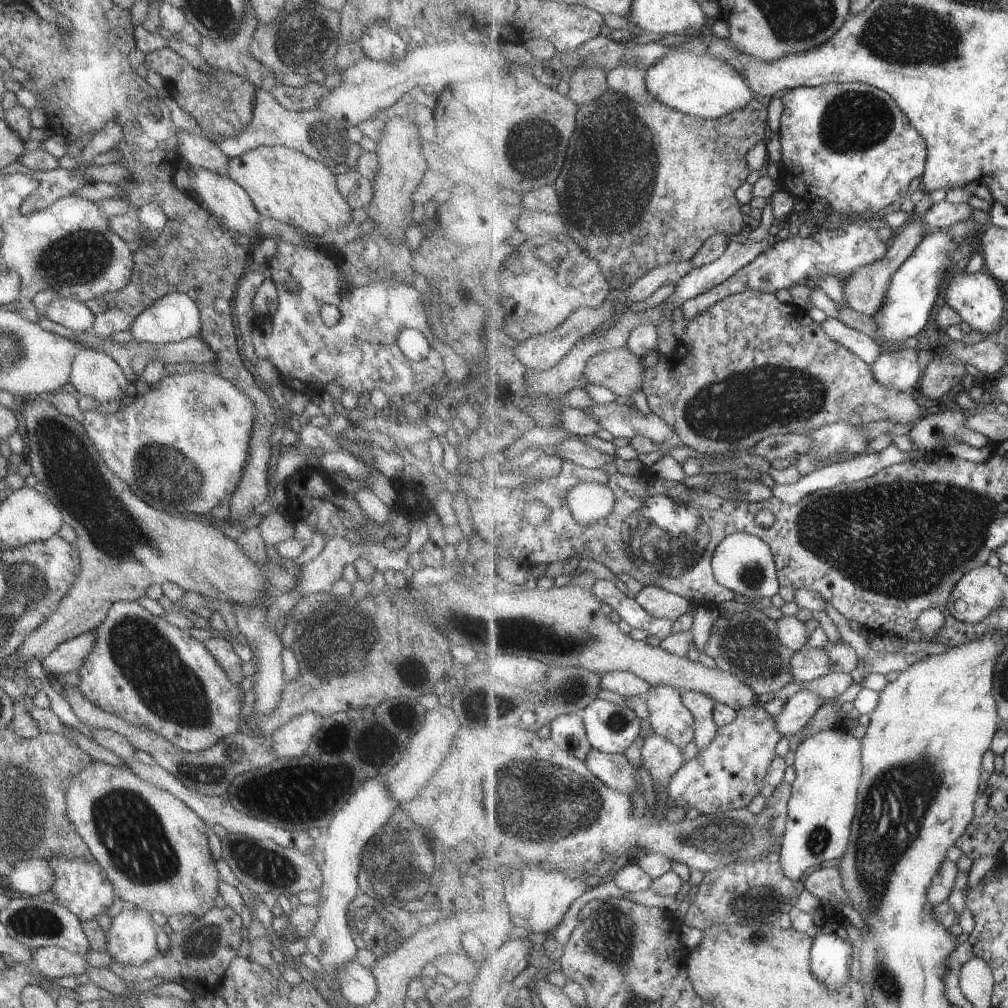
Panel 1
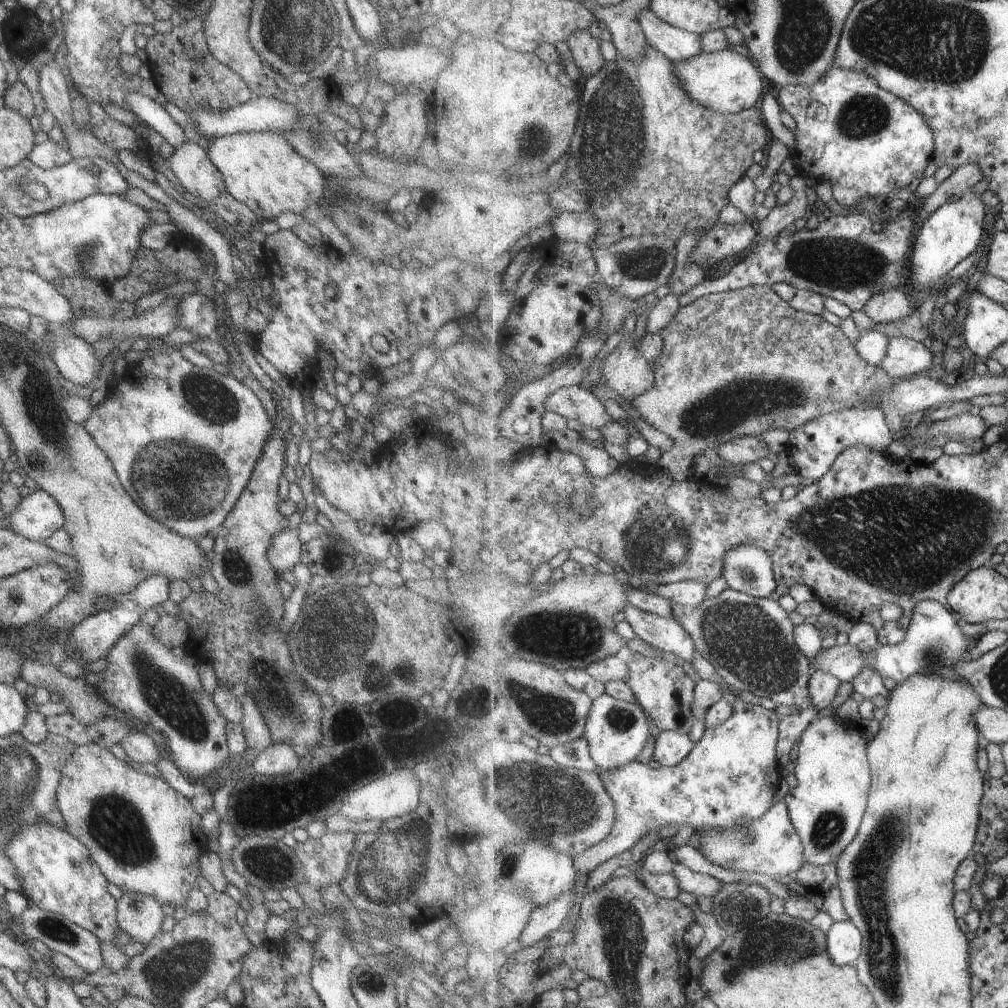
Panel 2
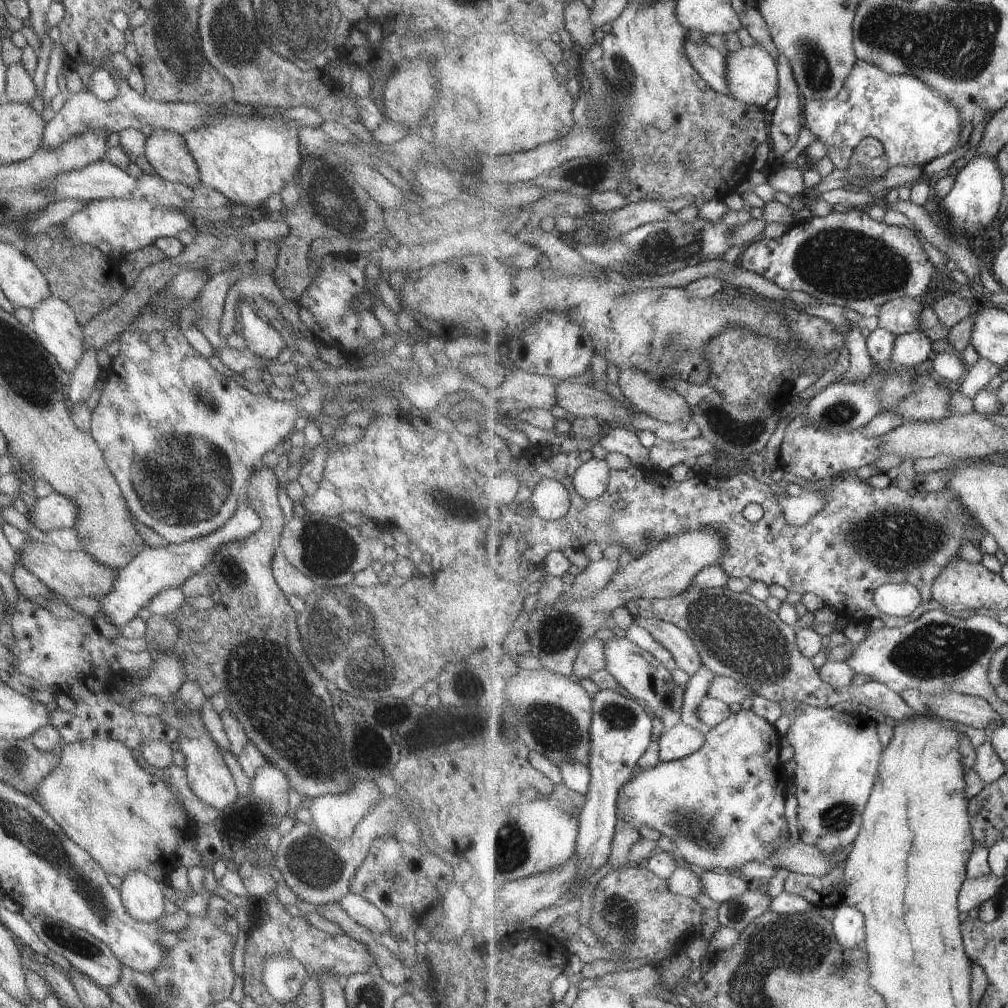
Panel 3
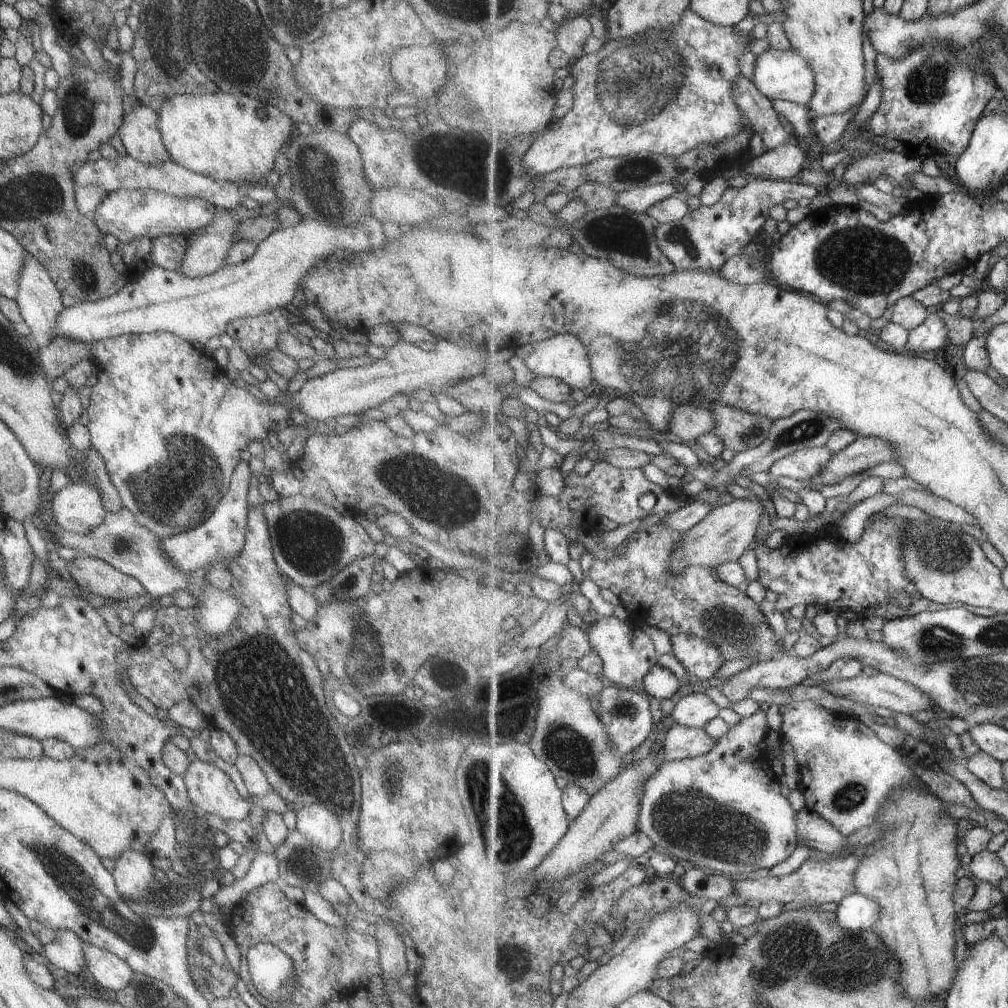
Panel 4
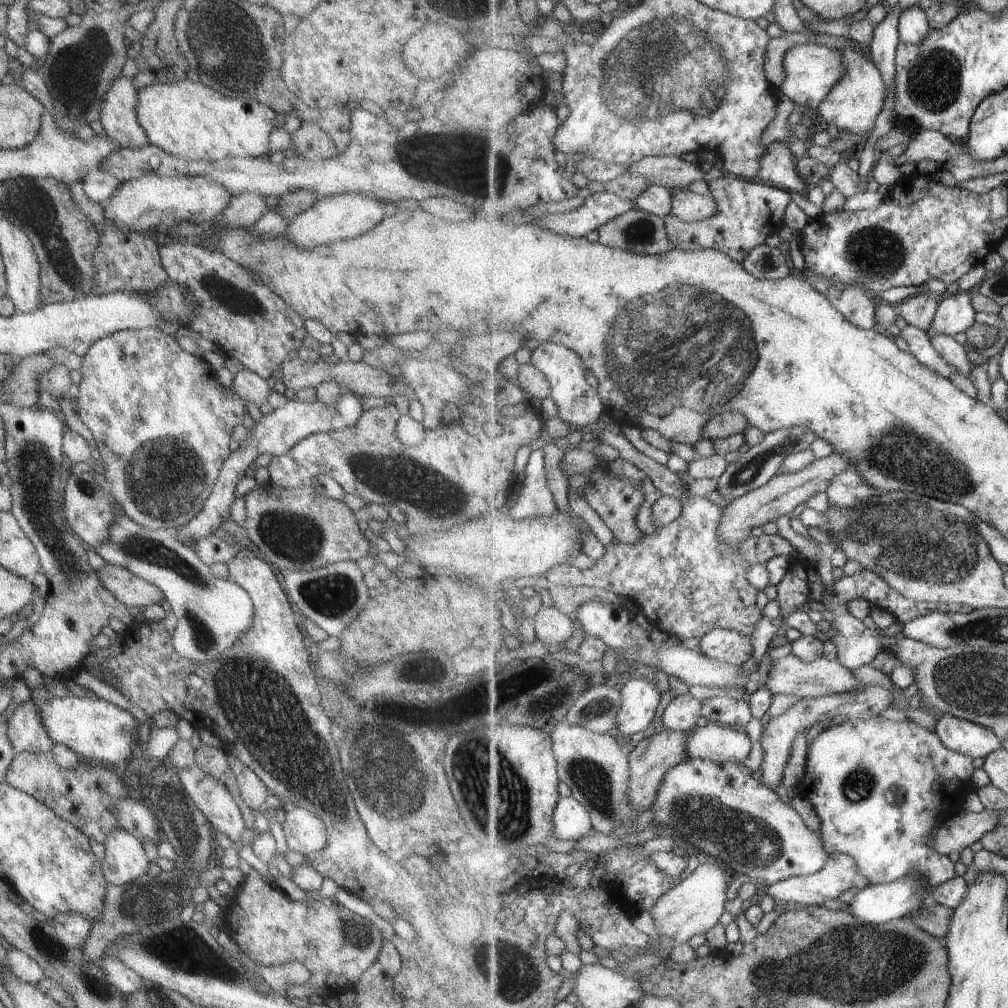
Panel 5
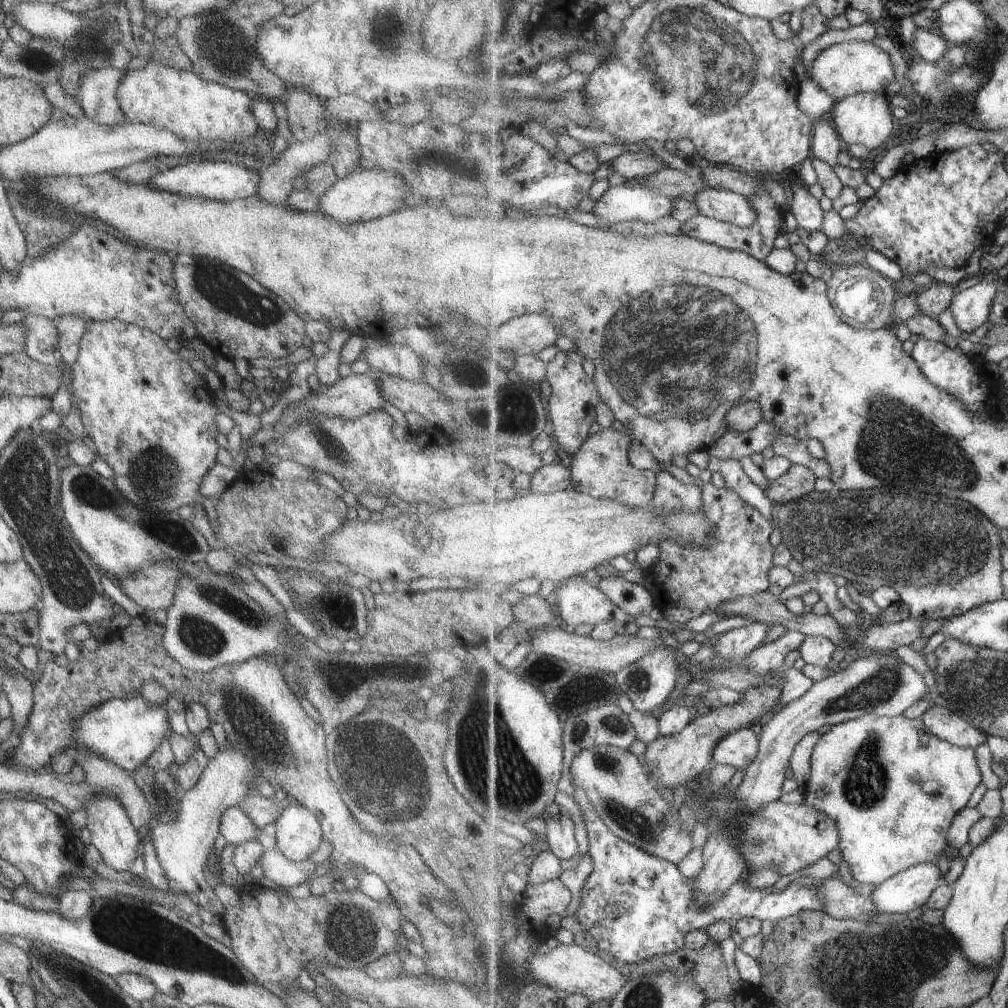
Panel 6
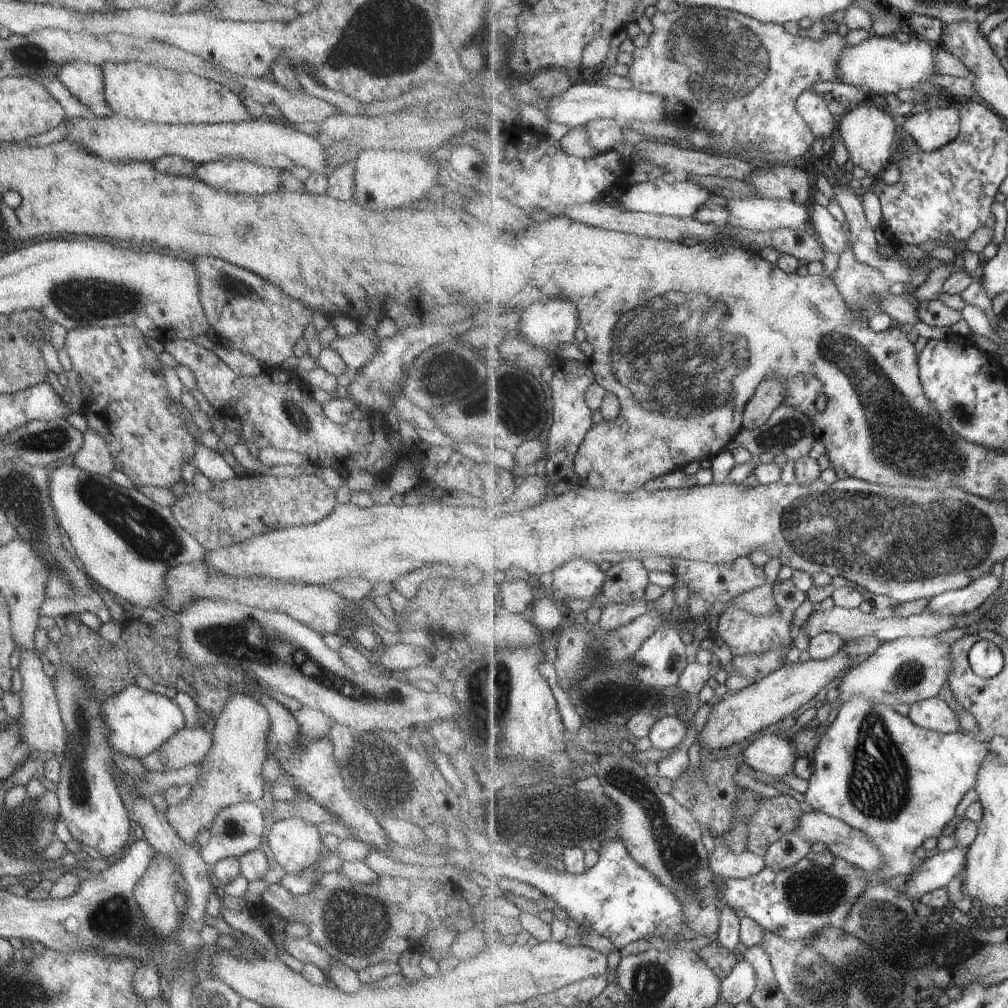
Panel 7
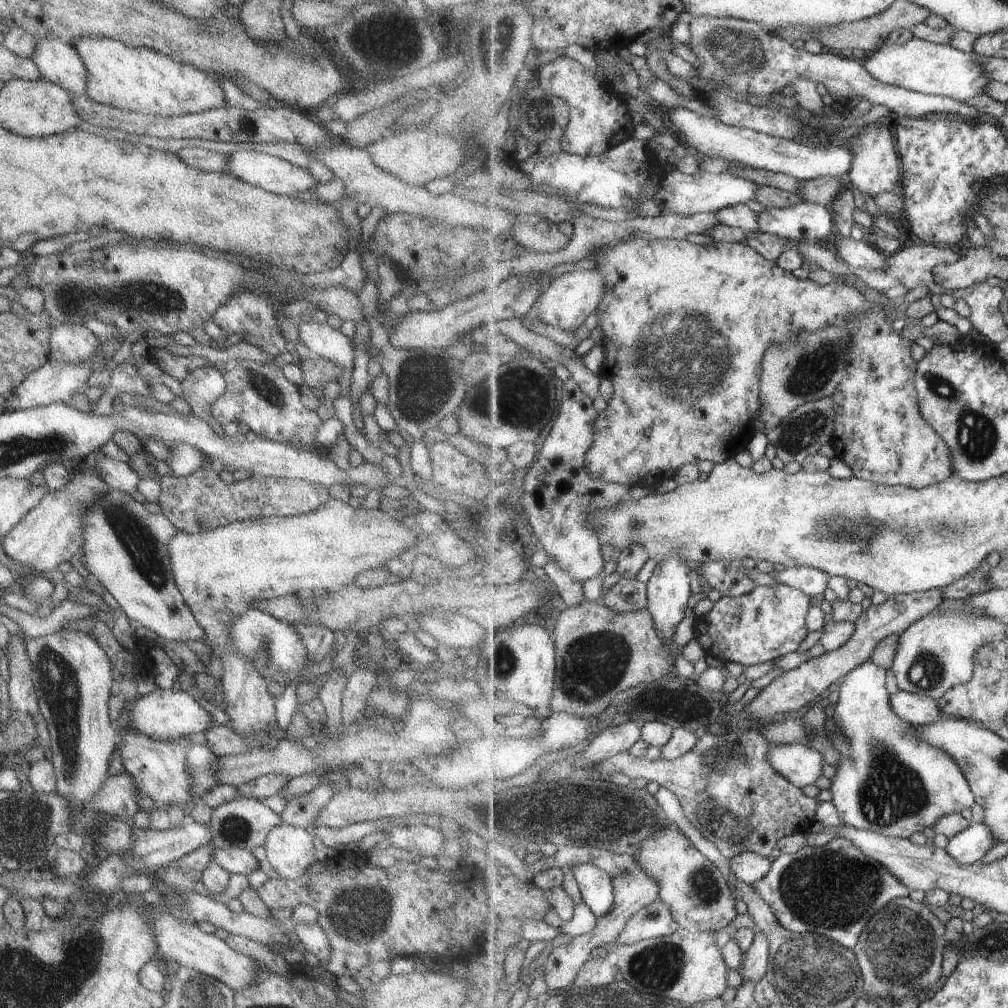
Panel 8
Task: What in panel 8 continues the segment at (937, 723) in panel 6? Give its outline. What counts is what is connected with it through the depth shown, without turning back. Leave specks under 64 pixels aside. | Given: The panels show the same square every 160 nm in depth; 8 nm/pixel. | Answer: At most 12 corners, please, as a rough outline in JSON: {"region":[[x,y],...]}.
{"region":[[907,692],[891,695],[893,710],[915,726],[933,724],[938,699]]}

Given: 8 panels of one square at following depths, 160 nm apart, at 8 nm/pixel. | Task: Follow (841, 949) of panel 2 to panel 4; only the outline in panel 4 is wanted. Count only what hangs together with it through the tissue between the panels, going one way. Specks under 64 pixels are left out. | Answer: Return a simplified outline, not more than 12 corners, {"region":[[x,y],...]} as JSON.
{"region":[[861,893],[837,906],[838,923],[851,932],[871,930],[880,904]]}

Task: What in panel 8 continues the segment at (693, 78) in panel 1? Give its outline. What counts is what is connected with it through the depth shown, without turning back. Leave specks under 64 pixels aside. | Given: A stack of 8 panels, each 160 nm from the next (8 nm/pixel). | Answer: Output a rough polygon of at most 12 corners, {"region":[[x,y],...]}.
{"region":[[913,38],[863,66],[879,82],[968,100],[991,82],[972,50]]}

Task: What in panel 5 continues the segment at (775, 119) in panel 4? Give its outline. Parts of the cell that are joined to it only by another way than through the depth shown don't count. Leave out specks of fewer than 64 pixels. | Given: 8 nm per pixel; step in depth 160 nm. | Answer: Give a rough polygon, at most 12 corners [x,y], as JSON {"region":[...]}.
{"region":[[775,141],[761,158],[759,179],[807,197],[791,148]]}

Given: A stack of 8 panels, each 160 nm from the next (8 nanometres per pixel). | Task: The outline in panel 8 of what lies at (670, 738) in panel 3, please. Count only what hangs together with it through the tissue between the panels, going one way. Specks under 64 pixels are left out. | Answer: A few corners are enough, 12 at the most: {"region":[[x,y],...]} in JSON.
{"region":[[801,744],[770,746],[769,762],[795,786],[815,784],[827,760]]}

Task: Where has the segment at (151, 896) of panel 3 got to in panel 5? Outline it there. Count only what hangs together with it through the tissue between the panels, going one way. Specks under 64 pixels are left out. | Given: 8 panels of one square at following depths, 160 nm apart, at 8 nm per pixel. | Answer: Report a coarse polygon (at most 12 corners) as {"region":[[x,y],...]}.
{"region":[[119,826],[101,844],[106,885],[146,876],[142,845]]}

